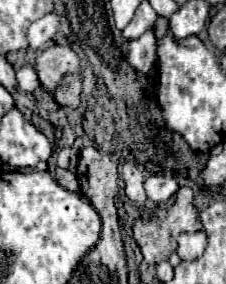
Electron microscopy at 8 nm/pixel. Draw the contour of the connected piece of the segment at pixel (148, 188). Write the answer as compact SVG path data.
M155 174L155 176L149 176L143 184L145 188L145 194L151 202L167 202L169 196L173 196L179 188L177 180L173 176L163 176L163 174Z

